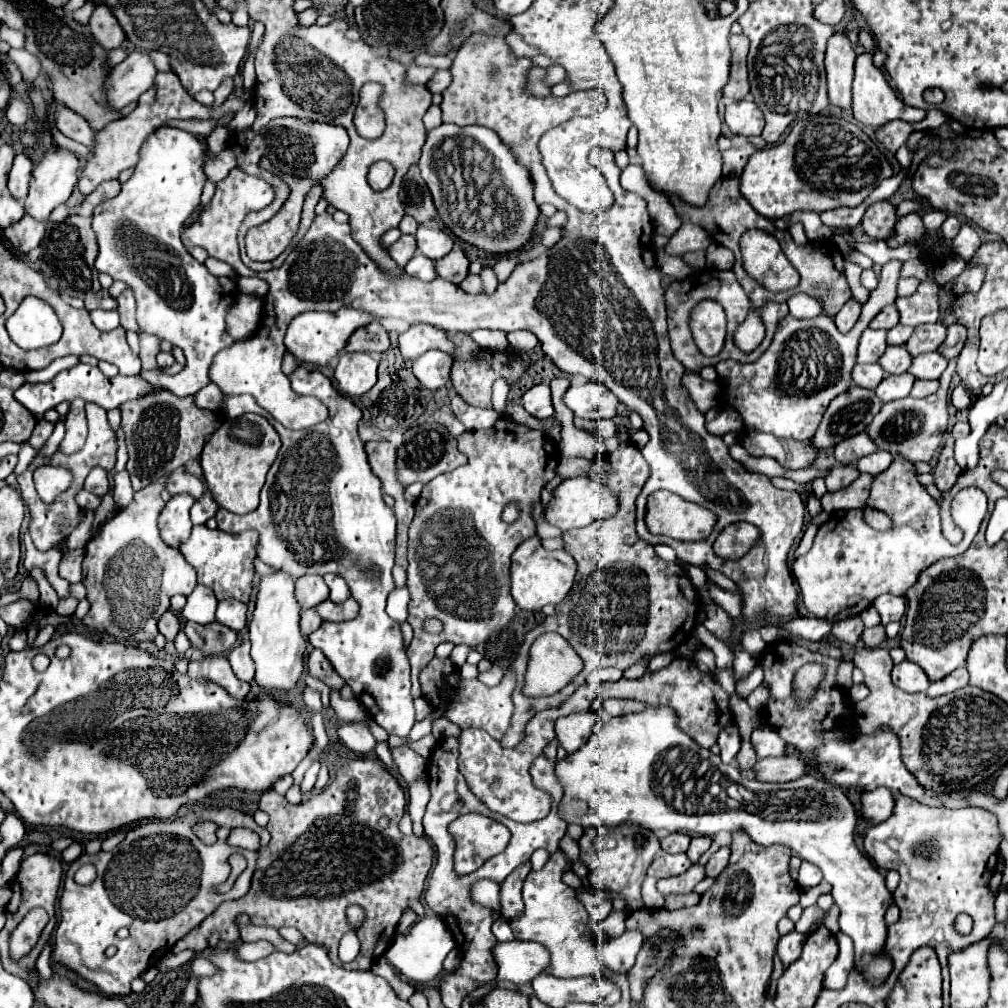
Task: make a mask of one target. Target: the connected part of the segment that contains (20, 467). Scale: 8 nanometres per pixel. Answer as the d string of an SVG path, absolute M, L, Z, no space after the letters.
M25 441L25 443L21 443L21 451L19 451L19 463L17 463L17 467L15 467L15 473L23 473L27 467L29 467L29 463L33 461L33 457L35 457L35 449Z

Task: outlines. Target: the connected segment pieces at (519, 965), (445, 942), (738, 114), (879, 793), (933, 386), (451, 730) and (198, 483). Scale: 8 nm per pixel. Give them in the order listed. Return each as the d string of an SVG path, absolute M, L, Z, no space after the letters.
M527 941L499 943L493 949L493 953L499 965L497 979L511 981L515 985L531 983L551 965L549 951L541 943L527 943Z
M427 915L423 919L419 919L411 931L407 935L397 935L393 945L387 949L385 959L389 959L389 963L401 973L405 975L409 981L413 983L429 983L435 977L439 977L439 973L443 971L443 961L449 955L449 951L455 947L455 939L449 933L447 925L443 919L435 917L435 915Z
M747 99L727 105L725 123L735 135L743 135L743 137L761 135L763 125L765 125L761 109L753 101L747 101Z
M877 787L861 795L861 815L871 825L877 825L889 819L893 815L893 809L895 809L895 797L885 787Z
M917 379L915 385L913 385L913 389L911 389L911 397L917 397L917 399L929 397L937 389L939 389L939 381L921 381L921 379Z
M437 719L433 723L433 737L441 739L441 737L457 737L461 733L461 729L457 725L453 725L449 719Z
M177 469L173 471L167 479L165 479L165 489L171 493L171 495L177 495L177 493L189 493L193 495L195 499L199 499L203 493L205 493L205 485L199 477L187 473L185 469Z

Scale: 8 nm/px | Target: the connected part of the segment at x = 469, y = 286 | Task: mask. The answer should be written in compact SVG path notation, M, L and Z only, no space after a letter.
M467 275L467 277L461 281L461 289L463 289L465 293L471 293L471 295L483 293L481 277L479 277L479 275Z

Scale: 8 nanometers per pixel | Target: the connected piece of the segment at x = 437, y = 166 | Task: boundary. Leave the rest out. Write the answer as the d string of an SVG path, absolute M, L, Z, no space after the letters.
M443 123L441 127L427 133L427 143L423 147L419 167L433 195L441 221L463 241L491 253L511 253L521 249L531 239L533 225L539 217L539 207L533 199L533 183L529 179L529 171L515 163L513 153L501 143L495 131L481 125L459 127Z

